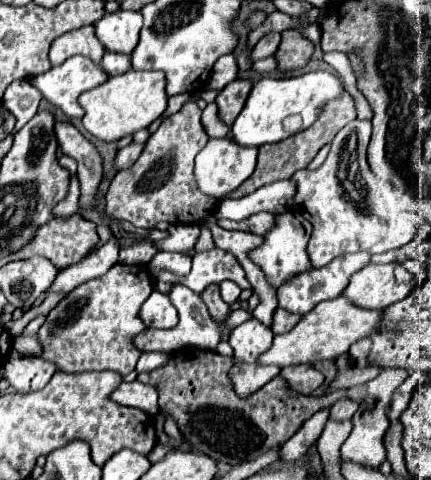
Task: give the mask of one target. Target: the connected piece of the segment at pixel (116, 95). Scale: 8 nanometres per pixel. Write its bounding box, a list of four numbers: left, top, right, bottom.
[79,70,167,142]

